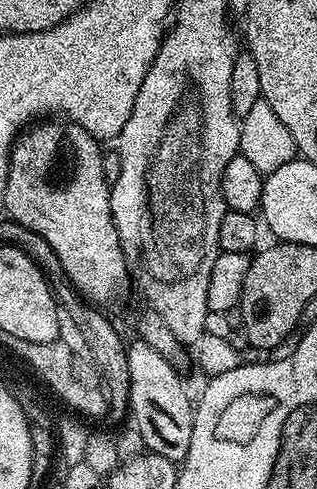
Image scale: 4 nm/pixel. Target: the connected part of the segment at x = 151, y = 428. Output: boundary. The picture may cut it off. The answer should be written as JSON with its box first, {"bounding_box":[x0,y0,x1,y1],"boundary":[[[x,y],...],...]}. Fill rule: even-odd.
{"bounding_box":[126,339,194,463],"boundary":[[[141,339],[129,342],[126,358],[130,376],[129,416],[134,416],[133,428],[140,431],[147,450],[175,463],[186,460],[188,443],[192,439],[194,426],[194,405],[192,397],[182,386],[179,370],[170,366],[148,343]]]}

